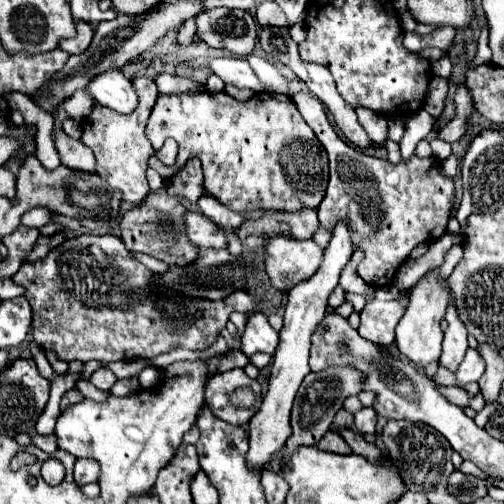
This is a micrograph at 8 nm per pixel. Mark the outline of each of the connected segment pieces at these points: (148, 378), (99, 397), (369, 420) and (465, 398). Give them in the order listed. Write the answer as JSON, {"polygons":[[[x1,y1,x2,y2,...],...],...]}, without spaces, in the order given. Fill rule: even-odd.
{"polygons":[[[153,366,141,370,141,374,139,374,139,382,141,382,141,386,143,386,145,390,153,388,155,384,159,384,159,380,161,380,161,370,157,370,157,368,153,368]],[[80,380,75,387,80,391,84,398,92,399,96,402,105,401,110,396,109,391,99,390,87,380]],[[363,408,355,412,355,428,361,434,375,434,375,426,377,426,377,412,373,408]],[[441,386,439,392,441,392,451,404,457,404,457,406,461,406,461,408,465,408,465,406,469,404,469,400,471,400,471,396,469,396,465,390,457,388,457,386]]]}

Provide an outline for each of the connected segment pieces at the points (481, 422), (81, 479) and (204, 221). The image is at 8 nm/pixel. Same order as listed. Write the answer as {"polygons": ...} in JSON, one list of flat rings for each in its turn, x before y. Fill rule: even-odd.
{"polygons":[[[489,403,486,404,485,407,476,414,475,416,475,423,481,427,484,428,485,424,487,423,487,420,489,419,489,416,491,416,491,414,493,414,493,412,495,412,495,410,497,409,497,403]],[[79,458,75,462,75,482,79,486,89,484,89,482,97,482,97,478,99,478,99,464,95,460]],[[187,212,187,236,199,248,227,248,225,230,199,212]]]}

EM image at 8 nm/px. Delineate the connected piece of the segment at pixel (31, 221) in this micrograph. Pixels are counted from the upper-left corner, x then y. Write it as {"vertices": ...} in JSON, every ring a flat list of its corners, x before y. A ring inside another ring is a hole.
{"vertices":[[33,208,33,210,25,212,25,216,21,218,21,224,31,226,31,228,39,228,43,224,49,224,49,210,45,210,45,208]]}

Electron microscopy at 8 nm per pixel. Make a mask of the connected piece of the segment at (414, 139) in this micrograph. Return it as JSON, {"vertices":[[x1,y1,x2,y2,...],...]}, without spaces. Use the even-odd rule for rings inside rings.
{"vertices":[[425,110,415,112,415,114,407,120,407,124,405,124,405,136,403,136,403,140,399,142,402,153,405,154,406,149,409,150,408,147,412,146,412,154,414,152,414,146,416,149,417,142,423,140,423,138,433,130,433,126,435,126,435,118,433,118,431,114,427,114]]}

